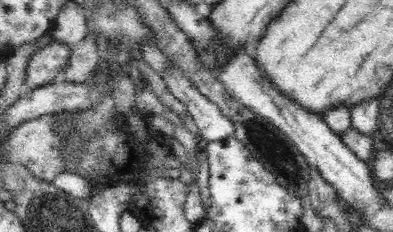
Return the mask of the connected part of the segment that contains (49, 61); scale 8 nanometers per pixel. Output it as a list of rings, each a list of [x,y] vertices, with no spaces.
[[[53,42],[45,48],[39,48],[37,54],[31,56],[25,68],[25,90],[37,90],[51,82],[59,80],[59,74],[65,70],[71,54],[71,46]]]

